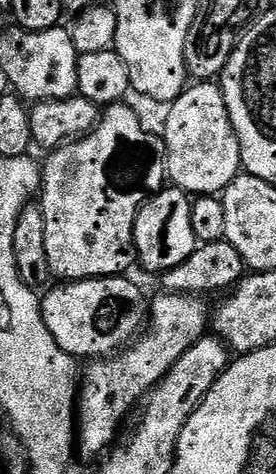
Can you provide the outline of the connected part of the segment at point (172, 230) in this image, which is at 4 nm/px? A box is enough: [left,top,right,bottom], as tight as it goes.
[135,188,197,272]

